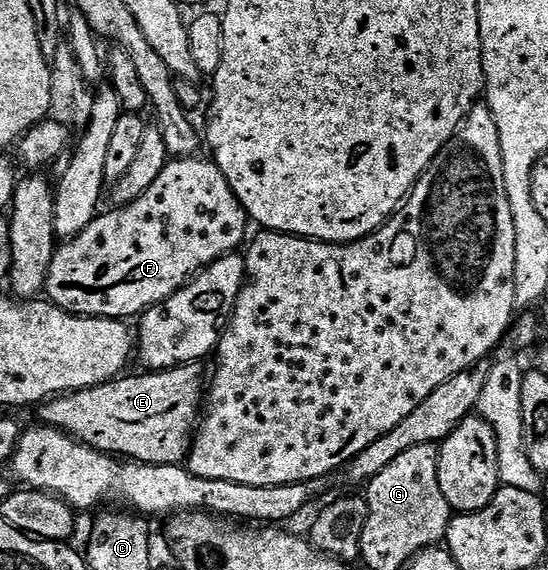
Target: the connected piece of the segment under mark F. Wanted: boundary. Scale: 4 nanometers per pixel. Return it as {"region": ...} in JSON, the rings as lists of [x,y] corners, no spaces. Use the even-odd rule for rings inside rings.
{"region":[[[171,158],[166,164],[164,173],[160,173],[160,177],[156,177],[156,181],[152,181],[150,188],[139,199],[133,199],[125,207],[109,209],[110,211],[103,210],[101,213],[95,215],[94,220],[81,233],[71,239],[59,242],[55,246],[52,263],[48,265],[46,290],[44,292],[45,298],[49,302],[55,303],[60,309],[67,311],[69,315],[84,315],[92,319],[117,319],[119,321],[126,321],[129,320],[129,315],[134,315],[133,317],[141,316],[143,311],[156,306],[158,303],[163,303],[168,297],[172,297],[172,293],[176,293],[181,287],[186,286],[192,276],[197,272],[203,271],[209,263],[215,263],[216,260],[222,259],[226,255],[235,254],[248,239],[248,234],[246,235],[246,223],[248,224],[246,210],[240,205],[236,193],[232,193],[232,185],[228,185],[224,173],[220,173],[220,169],[214,163],[213,158],[198,158]]]}

